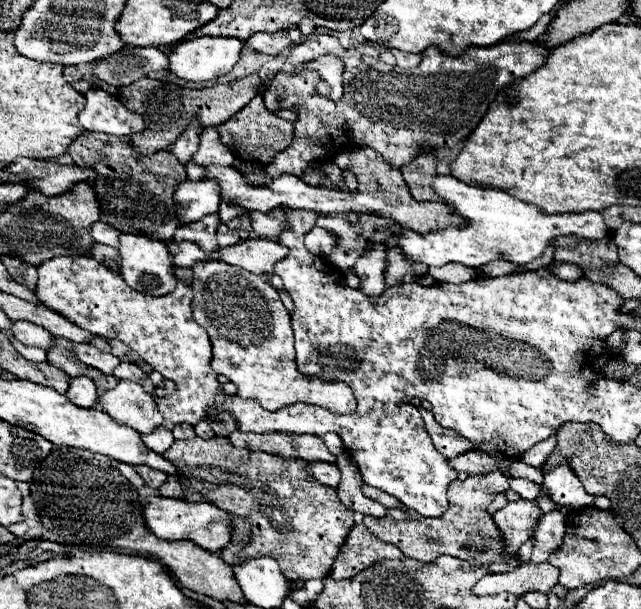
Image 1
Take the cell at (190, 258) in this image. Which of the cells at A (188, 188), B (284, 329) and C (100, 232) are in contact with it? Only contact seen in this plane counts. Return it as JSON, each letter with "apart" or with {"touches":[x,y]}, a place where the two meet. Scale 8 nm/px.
{"A":"apart","B":{"touches":[199,260]},"C":"apart"}

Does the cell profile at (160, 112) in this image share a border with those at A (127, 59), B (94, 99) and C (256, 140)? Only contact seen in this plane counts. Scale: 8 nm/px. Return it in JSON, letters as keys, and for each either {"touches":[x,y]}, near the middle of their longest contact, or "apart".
{"A":{"touches":[133,82]},"B":{"touches":[135,113]},"C":{"touches":[238,111]}}

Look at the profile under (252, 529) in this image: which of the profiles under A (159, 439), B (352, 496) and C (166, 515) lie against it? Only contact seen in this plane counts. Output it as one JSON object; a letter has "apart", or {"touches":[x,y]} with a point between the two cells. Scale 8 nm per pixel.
{"A":{"touches":[169,448]},"B":{"touches":[342,503]},"C":{"touches":[219,509]}}

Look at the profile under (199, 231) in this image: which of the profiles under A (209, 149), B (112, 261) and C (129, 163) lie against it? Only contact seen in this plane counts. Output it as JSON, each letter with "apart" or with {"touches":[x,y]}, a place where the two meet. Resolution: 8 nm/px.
{"A":"apart","B":"apart","C":{"touches":[175,230]}}

